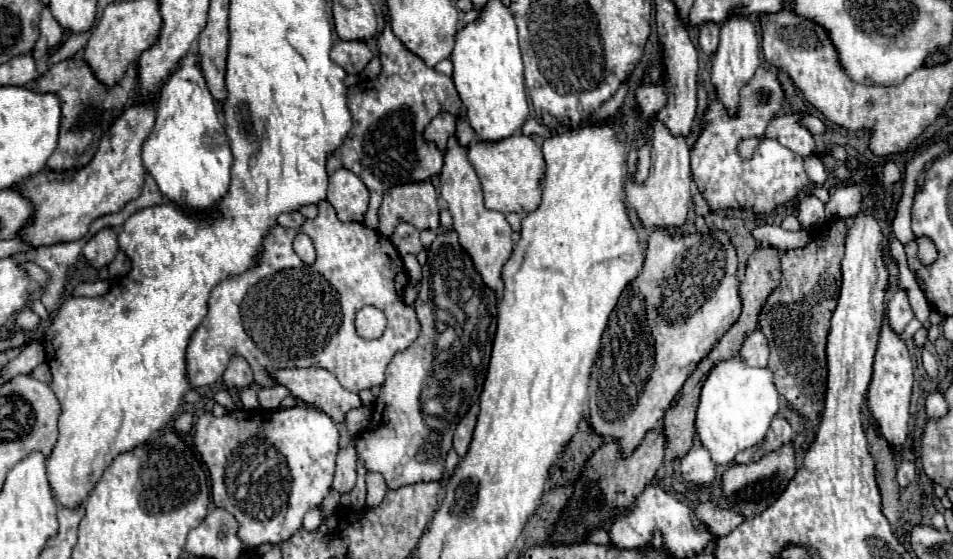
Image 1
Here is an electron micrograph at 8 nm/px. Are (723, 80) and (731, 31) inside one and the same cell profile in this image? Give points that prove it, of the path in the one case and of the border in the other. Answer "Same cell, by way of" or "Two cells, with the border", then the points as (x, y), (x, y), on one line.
Same cell, by way of (721, 76)

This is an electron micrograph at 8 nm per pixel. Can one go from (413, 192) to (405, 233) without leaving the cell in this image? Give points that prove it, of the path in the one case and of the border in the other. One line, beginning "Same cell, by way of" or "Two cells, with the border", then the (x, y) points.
Two cells, with the border (390, 238), (401, 222), (410, 223), (410, 225), (421, 231)

